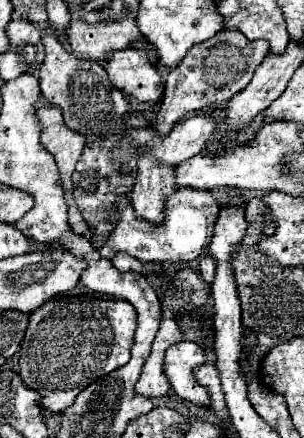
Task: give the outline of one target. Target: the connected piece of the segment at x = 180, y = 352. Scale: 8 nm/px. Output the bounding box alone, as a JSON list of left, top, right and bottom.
[164,343,208,407]

